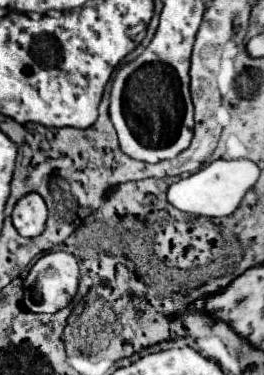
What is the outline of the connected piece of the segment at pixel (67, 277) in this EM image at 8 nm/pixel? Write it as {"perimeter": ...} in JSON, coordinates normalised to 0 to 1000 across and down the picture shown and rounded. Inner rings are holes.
{"perimeter":[[[174,675],[159,680],[129,712],[114,717],[106,739],[91,744],[91,819],[121,835],[212,835],[242,824],[295,776],[295,696],[265,675]]]}

